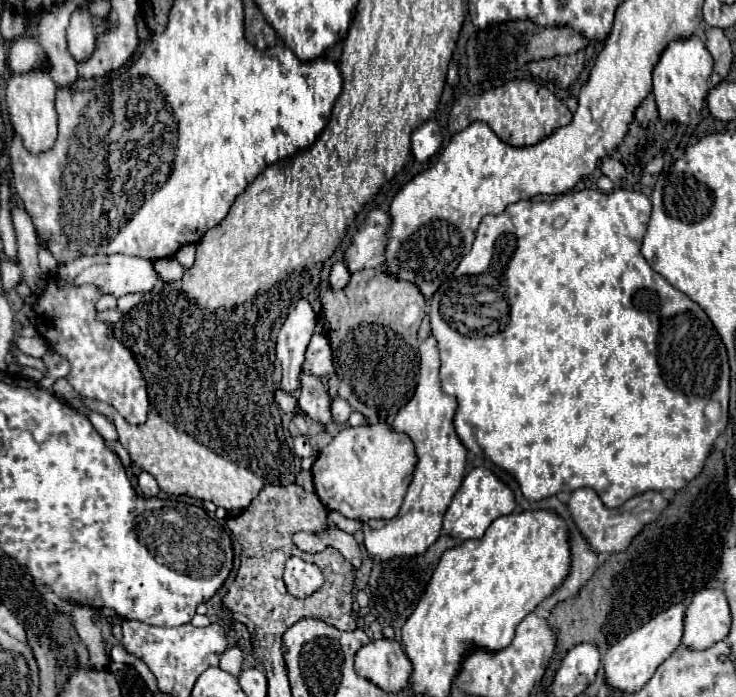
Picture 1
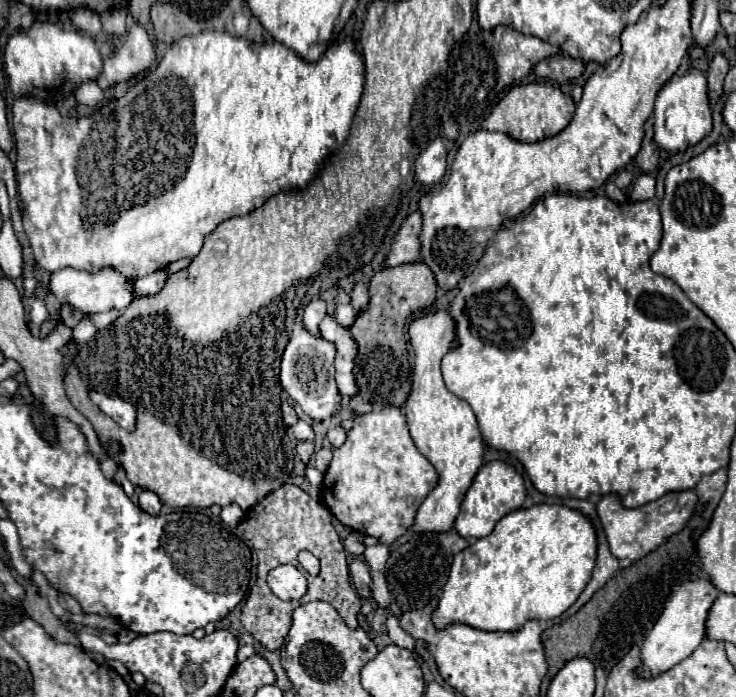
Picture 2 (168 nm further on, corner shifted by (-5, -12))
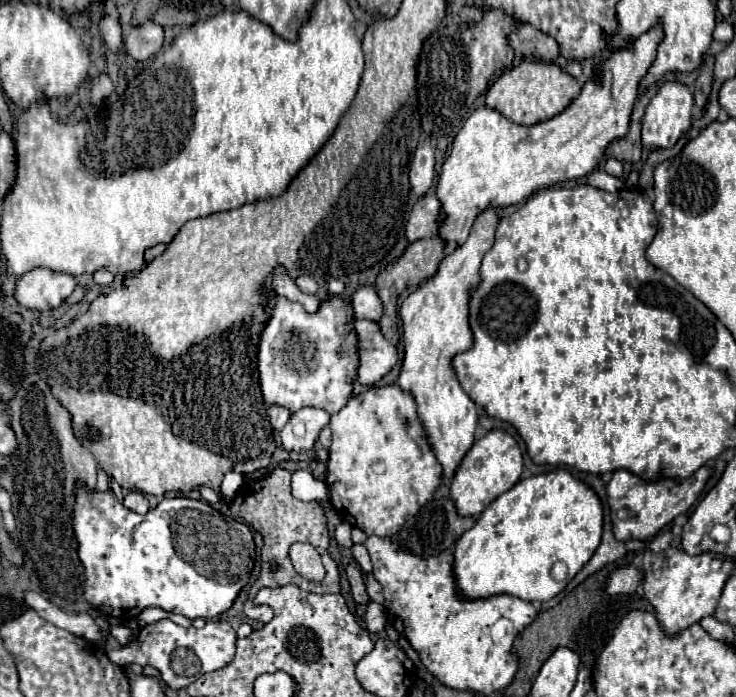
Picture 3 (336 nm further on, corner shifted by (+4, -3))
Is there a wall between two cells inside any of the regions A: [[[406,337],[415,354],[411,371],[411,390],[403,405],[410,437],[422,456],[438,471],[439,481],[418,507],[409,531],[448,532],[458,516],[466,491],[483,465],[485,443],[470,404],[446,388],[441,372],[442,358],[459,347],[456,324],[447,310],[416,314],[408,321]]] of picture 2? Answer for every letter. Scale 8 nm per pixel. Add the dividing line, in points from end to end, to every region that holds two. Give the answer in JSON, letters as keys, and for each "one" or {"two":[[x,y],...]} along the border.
{"A":"one"}

